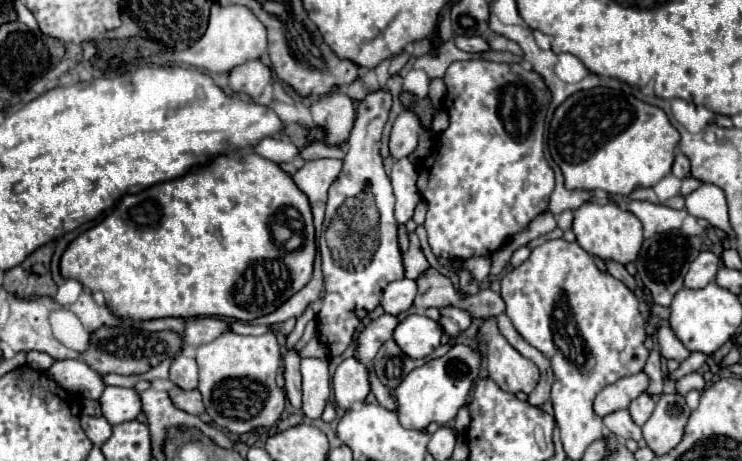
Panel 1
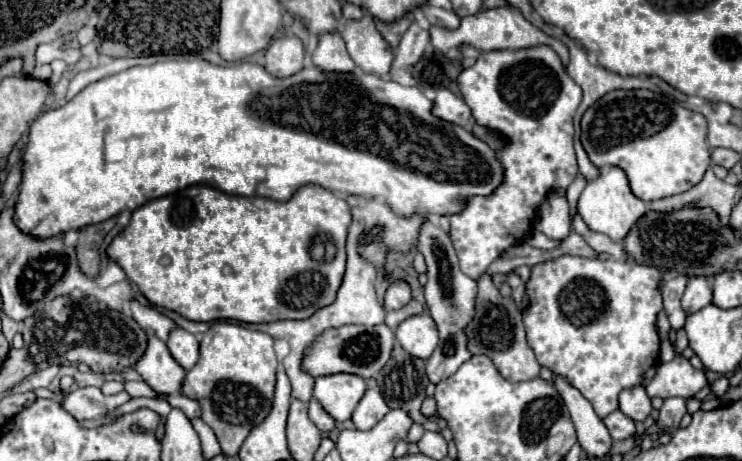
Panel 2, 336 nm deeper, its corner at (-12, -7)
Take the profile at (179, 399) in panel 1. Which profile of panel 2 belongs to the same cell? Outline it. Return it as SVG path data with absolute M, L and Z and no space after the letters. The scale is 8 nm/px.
M148 335L148 347L132 369L138 371L156 393L176 393L180 389L180 379L184 379L184 369L156 335Z

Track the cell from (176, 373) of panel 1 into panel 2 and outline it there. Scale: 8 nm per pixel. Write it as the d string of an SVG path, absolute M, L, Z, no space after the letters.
M174 327L174 329L170 331L170 337L168 337L166 345L168 345L172 357L174 357L186 371L188 371L188 367L194 367L194 365L196 365L196 359L200 357L200 353L198 353L200 343L198 343L198 339L196 339L192 333L188 333L188 331L180 329L180 327Z

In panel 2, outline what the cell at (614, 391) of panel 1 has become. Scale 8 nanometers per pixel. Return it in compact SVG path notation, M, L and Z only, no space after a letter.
M682 355L674 357L672 361L660 361L656 365L656 375L646 387L648 397L692 397L702 387L708 385L704 369L694 369L690 361Z

